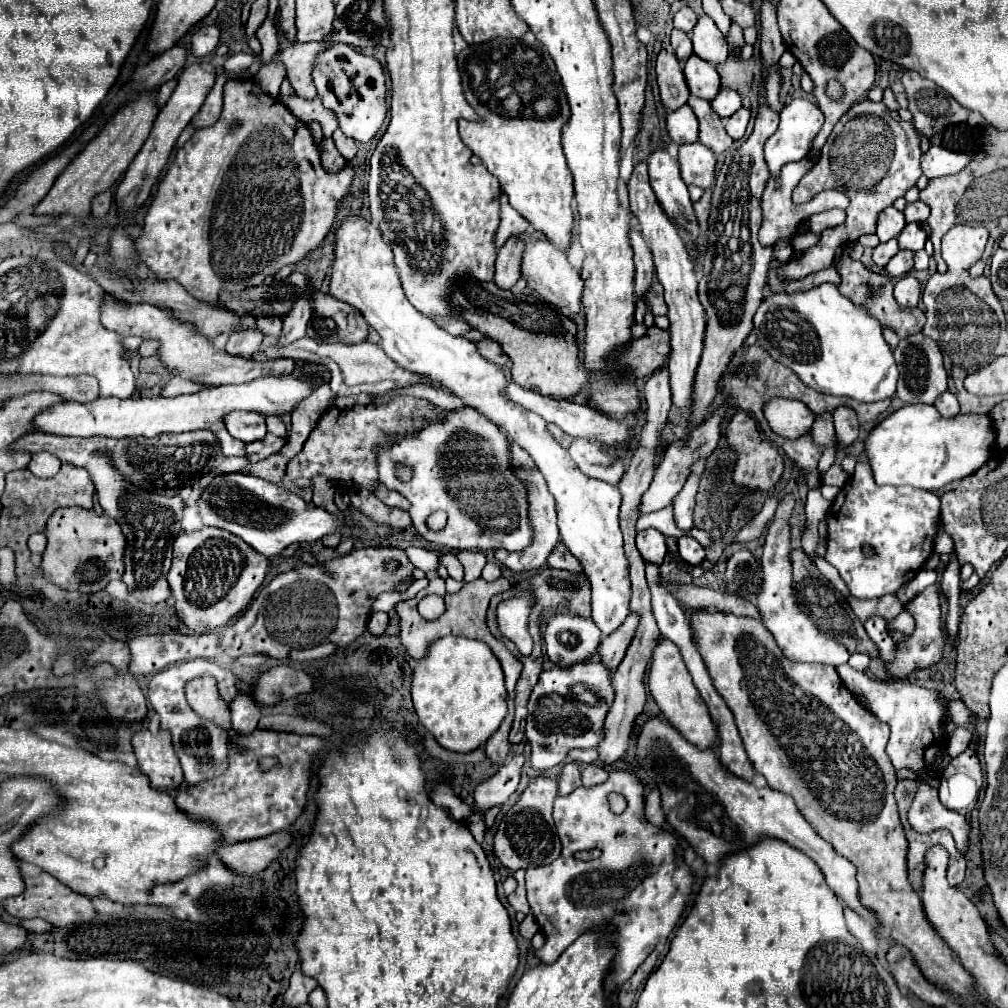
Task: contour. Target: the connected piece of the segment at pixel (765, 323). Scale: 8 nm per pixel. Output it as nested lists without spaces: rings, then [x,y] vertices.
[[[817,285],[803,293],[769,293],[753,319],[757,345],[775,357],[775,361],[795,371],[807,387],[865,403],[893,395],[899,379],[893,353],[881,331],[879,321],[841,297],[835,285]]]

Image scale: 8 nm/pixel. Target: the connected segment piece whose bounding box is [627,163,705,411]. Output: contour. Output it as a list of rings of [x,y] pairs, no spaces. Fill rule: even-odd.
[[[645,163],[635,165],[627,187],[629,187],[631,213],[641,223],[641,233],[653,253],[655,275],[665,289],[665,303],[669,307],[667,317],[671,321],[669,333],[671,333],[671,349],[673,349],[669,359],[669,385],[673,393],[673,405],[687,411],[687,405],[691,405],[691,385],[695,383],[695,369],[699,367],[699,357],[703,349],[703,331],[705,331],[705,311],[697,299],[697,271],[687,255],[683,241],[677,235],[675,225],[671,223],[671,219],[667,219],[667,213],[663,213],[649,185]]]

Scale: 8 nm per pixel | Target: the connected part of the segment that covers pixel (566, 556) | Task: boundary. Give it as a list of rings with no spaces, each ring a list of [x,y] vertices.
[[[557,545],[553,549],[551,557],[547,559],[547,565],[555,567],[555,569],[565,569],[575,575],[583,575],[583,565],[579,565],[579,561],[575,561],[575,557],[571,557],[571,553],[567,551],[565,545]]]

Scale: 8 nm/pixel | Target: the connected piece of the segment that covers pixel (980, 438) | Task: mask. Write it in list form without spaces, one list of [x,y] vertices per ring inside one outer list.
[[[905,405],[871,429],[865,439],[865,455],[877,485],[911,485],[939,491],[985,465],[991,457],[993,441],[989,415],[943,419],[933,405]]]

